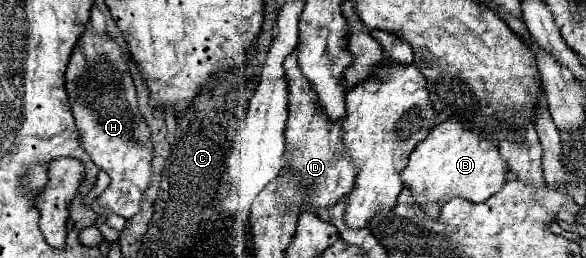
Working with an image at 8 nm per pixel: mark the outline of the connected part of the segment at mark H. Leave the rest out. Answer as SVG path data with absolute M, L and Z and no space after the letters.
M90 27L74 47L66 71L66 91L70 97L76 127L82 135L82 147L92 161L110 175L112 185L98 197L98 202L110 211L130 219L138 213L144 191L150 183L152 141L146 121L136 103L136 91L128 71L128 57L108 35L98 37Z

